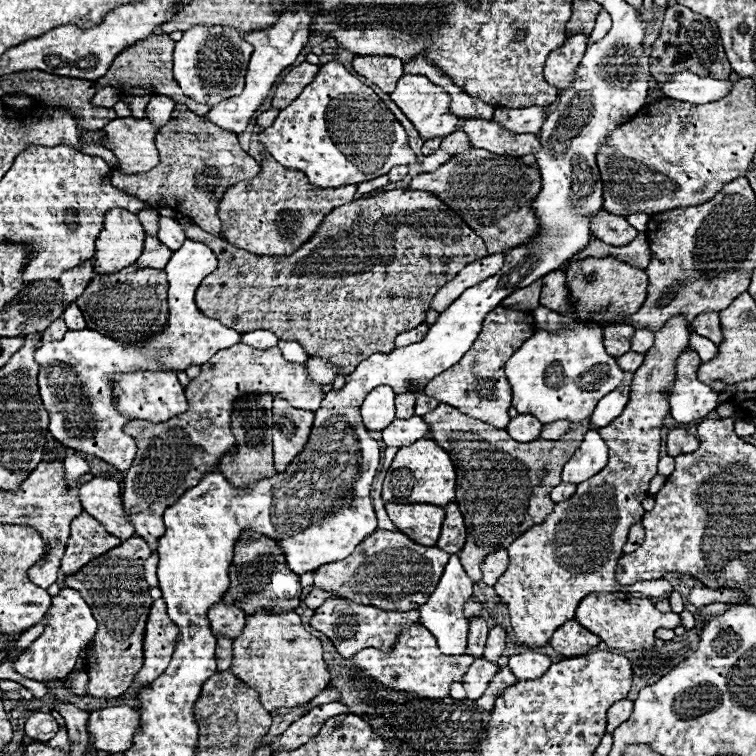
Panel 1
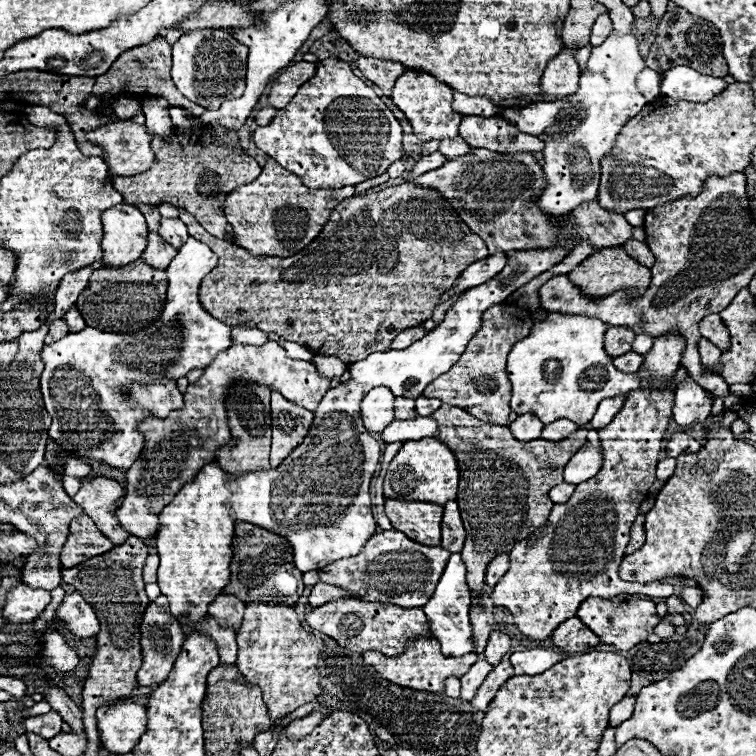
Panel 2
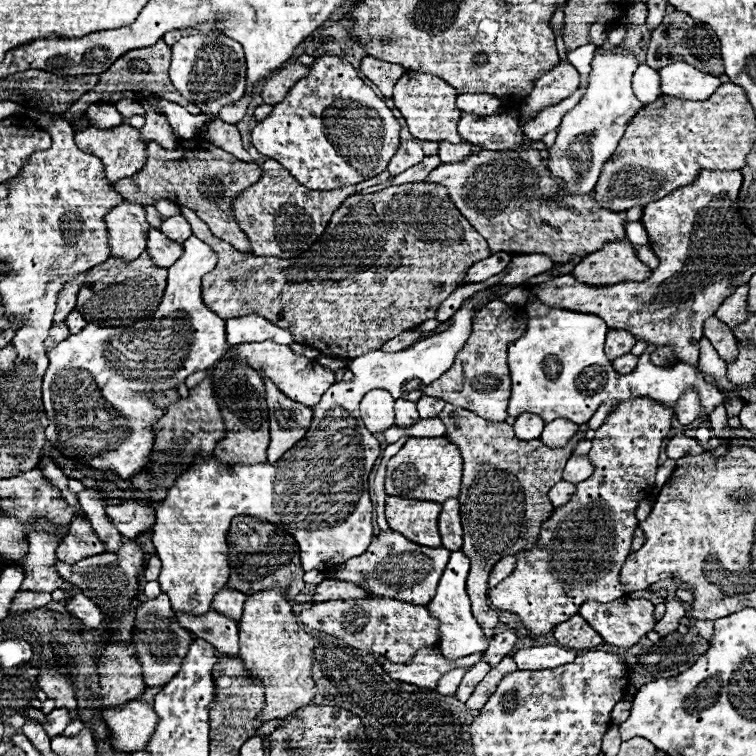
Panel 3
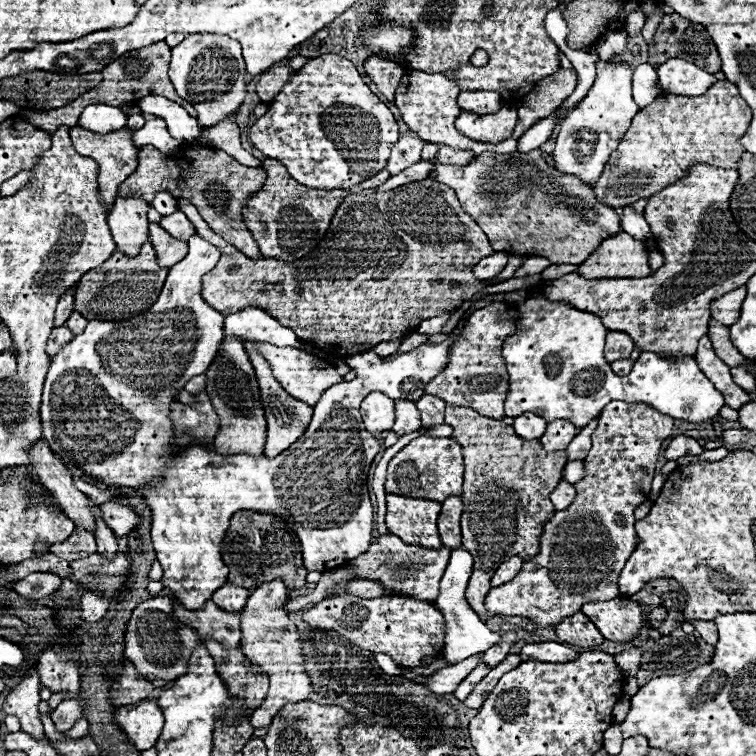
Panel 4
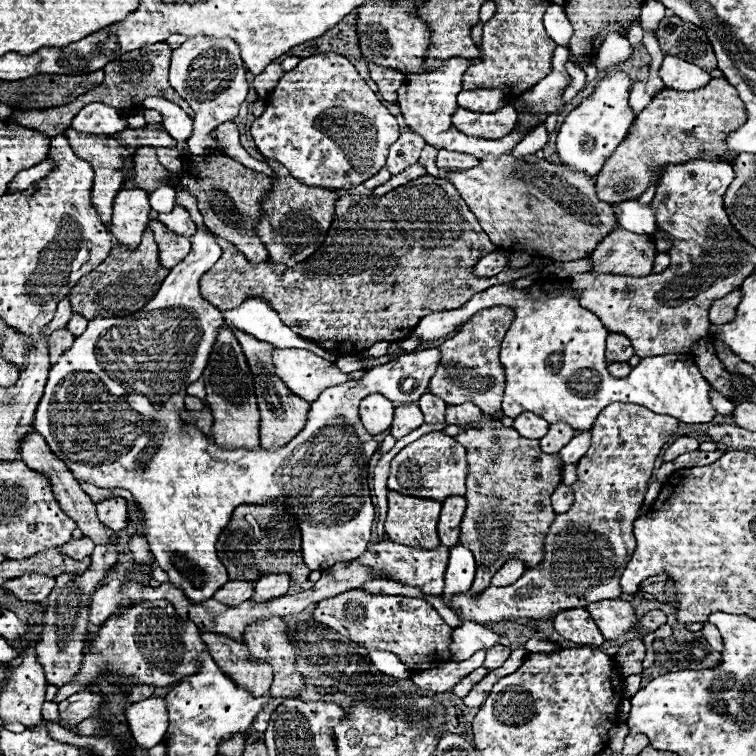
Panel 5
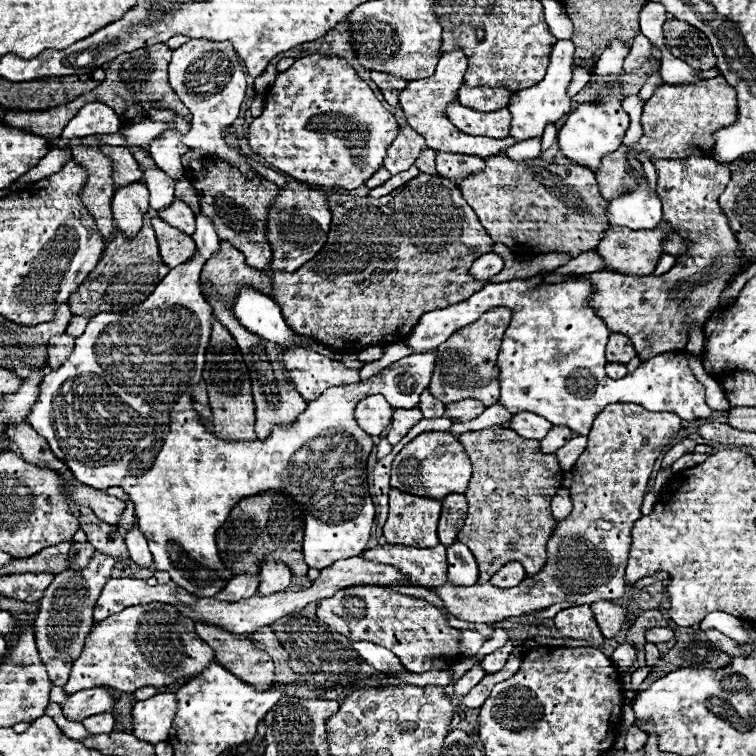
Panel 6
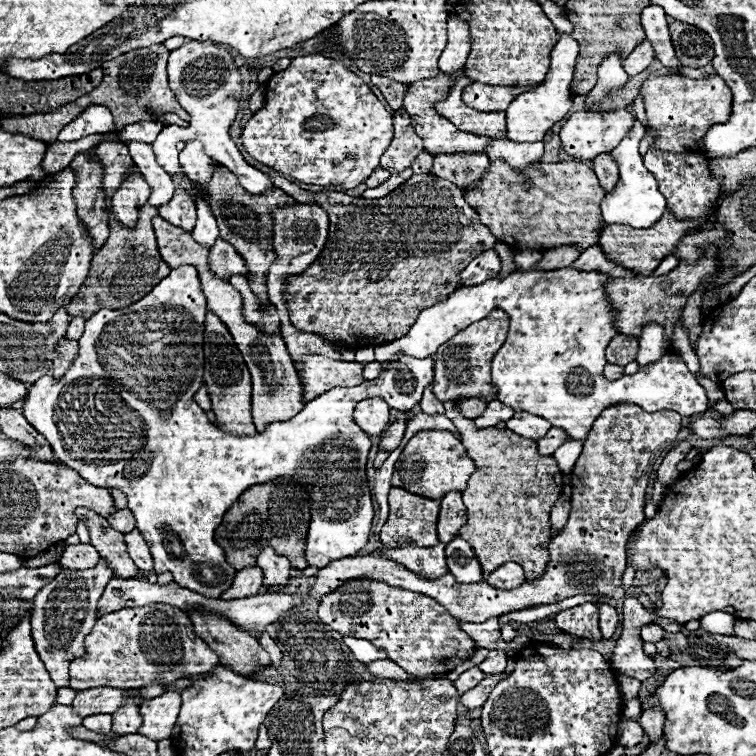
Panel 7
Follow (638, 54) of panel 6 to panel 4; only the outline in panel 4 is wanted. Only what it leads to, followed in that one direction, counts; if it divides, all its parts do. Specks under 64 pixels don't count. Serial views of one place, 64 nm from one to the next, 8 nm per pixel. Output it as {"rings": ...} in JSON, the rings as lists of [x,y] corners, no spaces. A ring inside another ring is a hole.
{"rings":[[[640,6],[636,12],[628,14],[628,18],[626,18],[626,32],[628,32],[630,36],[638,34],[638,32],[642,30],[642,26],[644,26],[644,20],[646,20],[646,16],[644,16],[642,6]]]}

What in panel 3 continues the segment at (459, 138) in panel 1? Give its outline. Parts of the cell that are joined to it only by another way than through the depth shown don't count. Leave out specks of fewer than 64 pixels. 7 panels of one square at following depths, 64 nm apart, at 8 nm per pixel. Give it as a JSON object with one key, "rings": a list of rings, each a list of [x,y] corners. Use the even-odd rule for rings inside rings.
{"rings":[[[440,142],[438,156],[442,162],[460,162],[468,154],[472,154],[472,144],[460,142],[460,144],[450,144],[450,142]]]}

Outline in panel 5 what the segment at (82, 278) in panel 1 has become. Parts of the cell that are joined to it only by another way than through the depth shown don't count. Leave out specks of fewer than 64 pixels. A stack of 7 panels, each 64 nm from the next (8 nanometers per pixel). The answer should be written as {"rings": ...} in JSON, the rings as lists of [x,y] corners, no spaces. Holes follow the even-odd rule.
{"rings":[[[64,298],[58,302],[58,310],[56,310],[56,316],[52,320],[52,324],[48,324],[46,332],[50,334],[50,330],[58,330],[58,328],[66,328],[68,324],[68,318],[72,318],[72,308],[70,308],[70,300]]]}

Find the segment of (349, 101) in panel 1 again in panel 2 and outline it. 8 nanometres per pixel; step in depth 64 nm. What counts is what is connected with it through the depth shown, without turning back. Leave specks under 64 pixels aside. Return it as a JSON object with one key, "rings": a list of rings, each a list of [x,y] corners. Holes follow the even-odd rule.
{"rings":[[[328,58],[318,62],[316,74],[312,80],[300,86],[298,94],[290,100],[290,104],[278,110],[276,118],[268,126],[258,126],[254,132],[256,146],[274,158],[280,166],[300,176],[304,186],[308,188],[342,188],[354,186],[376,174],[384,174],[394,162],[406,158],[406,150],[402,148],[402,126],[388,110],[376,92],[366,86],[360,78],[356,78],[350,66],[338,58]]]}

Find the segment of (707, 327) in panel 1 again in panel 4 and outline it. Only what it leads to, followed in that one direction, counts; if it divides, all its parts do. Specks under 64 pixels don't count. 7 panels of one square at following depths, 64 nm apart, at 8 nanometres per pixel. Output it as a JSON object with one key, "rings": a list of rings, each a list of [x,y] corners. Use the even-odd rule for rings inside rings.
{"rings":[[[710,320],[710,324],[708,324],[708,338],[712,340],[712,346],[714,346],[716,354],[718,354],[718,358],[720,358],[724,364],[728,364],[730,368],[744,364],[744,356],[736,350],[736,346],[734,346],[732,340],[730,340],[728,326]]]}

